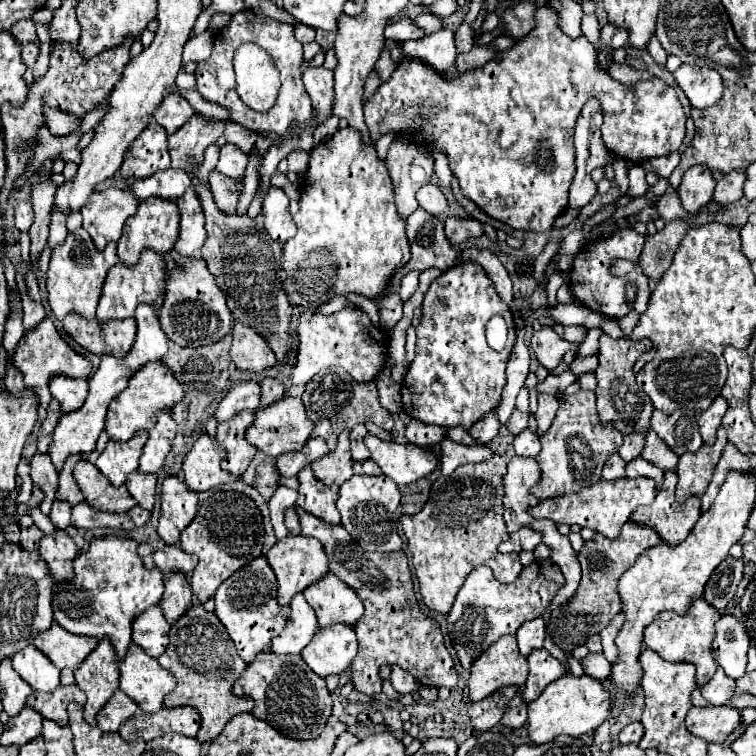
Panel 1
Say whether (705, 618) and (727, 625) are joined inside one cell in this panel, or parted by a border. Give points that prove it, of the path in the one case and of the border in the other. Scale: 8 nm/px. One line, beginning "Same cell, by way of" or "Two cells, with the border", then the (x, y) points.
Two cells, with the border (717, 667), (712, 652), (712, 642), (716, 637), (715, 625), (716, 622), (720, 619), (721, 613)

